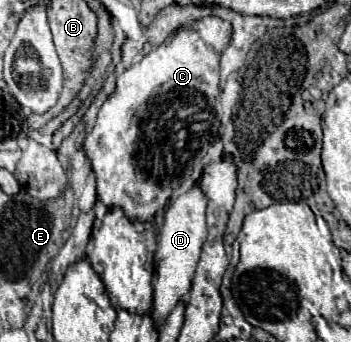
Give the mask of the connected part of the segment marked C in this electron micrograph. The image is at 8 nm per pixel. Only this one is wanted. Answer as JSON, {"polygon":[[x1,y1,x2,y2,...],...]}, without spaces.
{"polygon":[[205,16,193,24,179,28,157,50,151,50,143,60,117,76,115,92,103,102,91,134,85,138,85,154,97,174,97,196,107,206,121,206,129,218,153,220,155,212,167,204,193,166,199,164,217,132,221,102,219,102,219,58,231,40,231,24]]}

